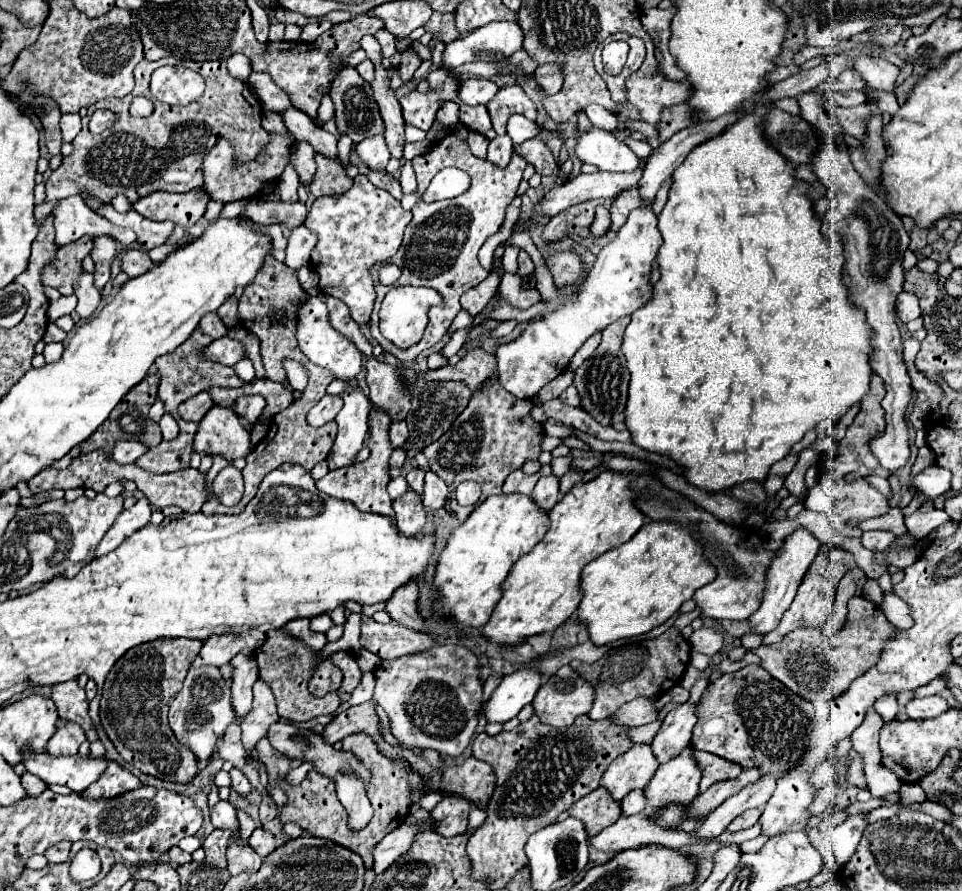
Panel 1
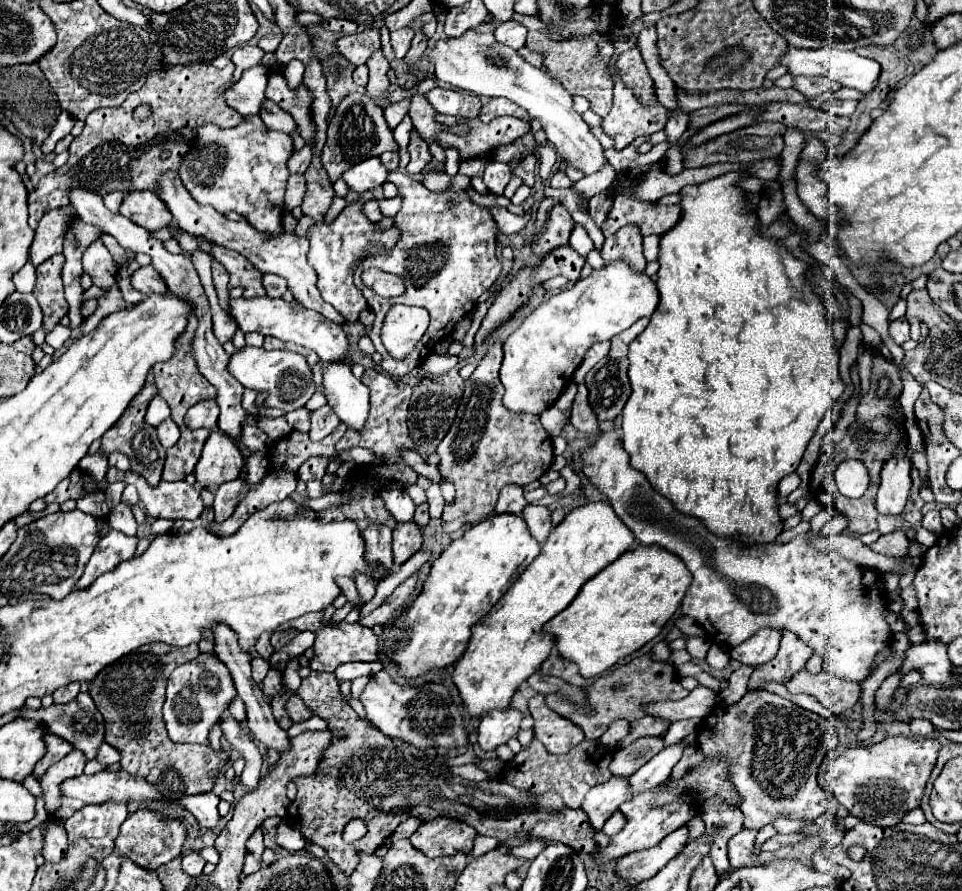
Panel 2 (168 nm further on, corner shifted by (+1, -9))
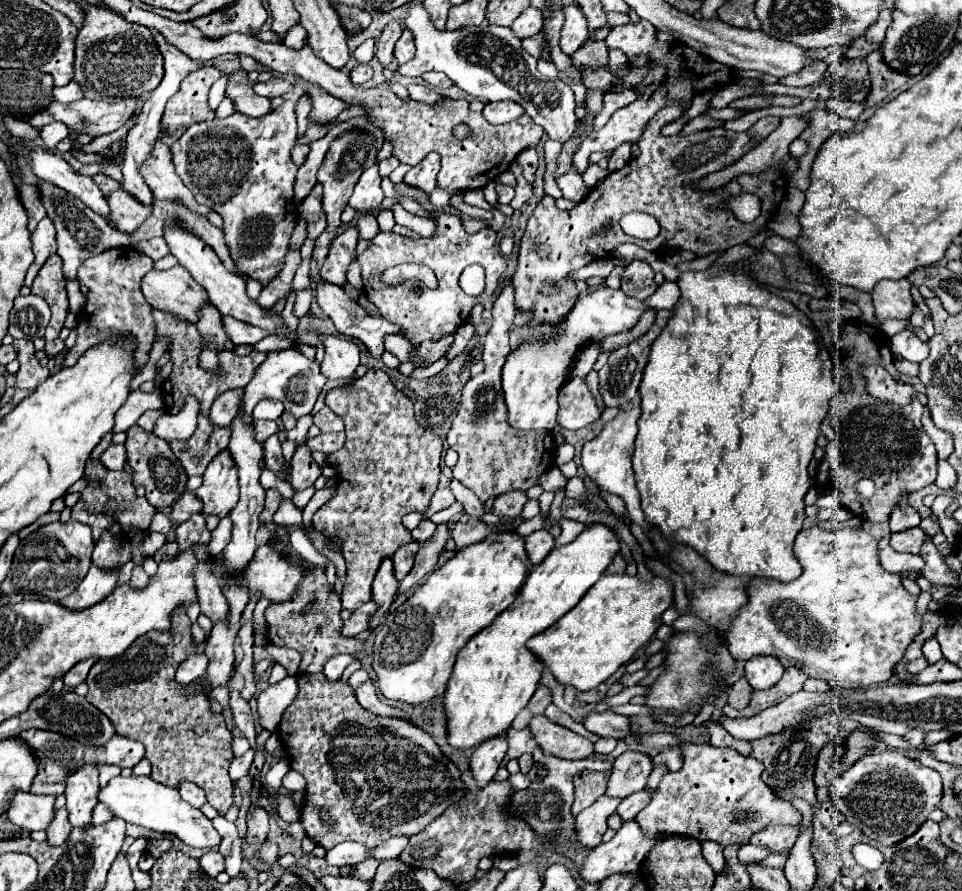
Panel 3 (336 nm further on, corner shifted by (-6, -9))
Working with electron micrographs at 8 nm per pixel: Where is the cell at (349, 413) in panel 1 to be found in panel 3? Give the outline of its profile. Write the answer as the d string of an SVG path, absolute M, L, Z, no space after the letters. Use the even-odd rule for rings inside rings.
M334 336L324 338L324 348L326 348L326 358L320 364L322 374L328 380L346 380L340 388L348 388L356 382L354 374L356 368L360 366L360 348L358 344Z

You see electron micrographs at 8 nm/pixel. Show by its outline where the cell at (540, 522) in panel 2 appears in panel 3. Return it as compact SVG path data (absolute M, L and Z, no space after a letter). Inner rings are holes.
M544 528L526 536L526 552L528 552L532 564L540 564L552 548L554 548L554 536Z

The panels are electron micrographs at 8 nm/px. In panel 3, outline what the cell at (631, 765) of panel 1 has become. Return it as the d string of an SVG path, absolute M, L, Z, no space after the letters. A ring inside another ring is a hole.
M608 794L600 796L596 804L588 806L580 816L576 816L576 830L578 830L578 844L586 848L594 848L602 842L602 834L606 832L606 820L610 814L616 812L620 800L608 798Z

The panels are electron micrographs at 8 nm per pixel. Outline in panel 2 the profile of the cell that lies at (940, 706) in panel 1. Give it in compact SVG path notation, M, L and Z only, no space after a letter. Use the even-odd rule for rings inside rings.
M913 720L909 726L911 726L911 736L913 738L925 738L935 730L933 724L929 724L927 720Z

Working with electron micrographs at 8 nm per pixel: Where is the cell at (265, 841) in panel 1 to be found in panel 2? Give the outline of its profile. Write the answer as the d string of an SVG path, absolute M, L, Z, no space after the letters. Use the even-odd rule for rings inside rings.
M261 826L249 836L249 840L247 840L247 852L249 854L253 854L257 860L261 858L261 854L263 854L263 850L265 850L265 846L263 846L263 830L261 830Z

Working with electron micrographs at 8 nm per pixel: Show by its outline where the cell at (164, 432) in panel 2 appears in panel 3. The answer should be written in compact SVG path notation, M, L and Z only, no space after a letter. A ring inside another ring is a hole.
M188 398L184 408L172 416L172 414L164 414L156 426L154 426L154 434L158 438L164 438L166 442L172 440L188 440L194 430L196 430L196 416L198 416L198 402L194 398Z

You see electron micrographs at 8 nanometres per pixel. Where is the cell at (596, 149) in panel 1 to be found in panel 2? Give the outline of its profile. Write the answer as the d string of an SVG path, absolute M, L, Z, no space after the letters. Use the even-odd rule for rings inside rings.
M467 30L459 38L437 40L427 60L433 64L435 76L453 88L473 92L481 98L501 96L525 108L531 120L541 122L547 140L555 146L555 152L567 162L567 166L575 166L585 174L593 174L605 164L603 148L583 118L573 110L573 98L569 92L559 82L551 80L547 72L521 58L517 50L497 42L493 32Z

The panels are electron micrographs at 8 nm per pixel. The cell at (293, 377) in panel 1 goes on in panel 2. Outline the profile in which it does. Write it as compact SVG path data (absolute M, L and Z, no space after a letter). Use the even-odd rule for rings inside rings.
M243 348L231 356L229 362L229 372L245 386L255 392L265 392L265 406L269 408L281 408L285 412L297 410L307 404L307 400L315 392L315 382L311 368L307 366L305 358L297 352L289 350L265 350L265 348Z

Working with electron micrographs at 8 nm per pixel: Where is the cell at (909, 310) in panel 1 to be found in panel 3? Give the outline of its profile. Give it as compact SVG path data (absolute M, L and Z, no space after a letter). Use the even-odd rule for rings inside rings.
M902 330L890 338L890 348L894 354L910 362L922 362L928 356L928 344L922 342L912 330Z

